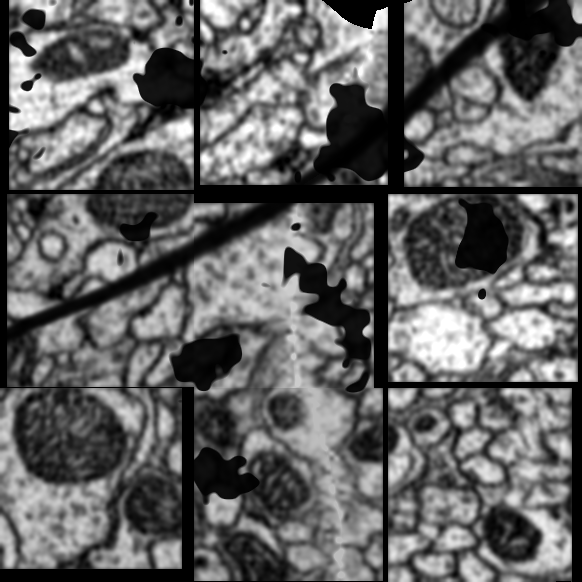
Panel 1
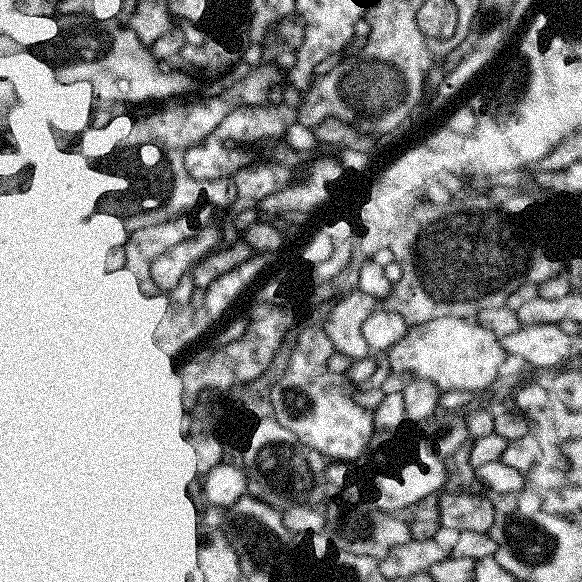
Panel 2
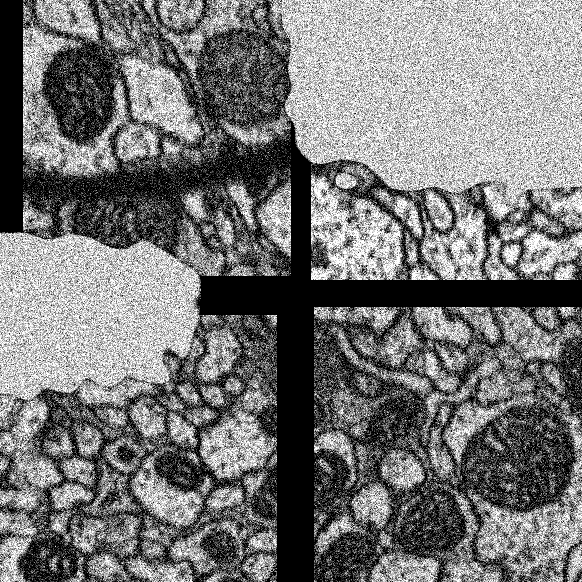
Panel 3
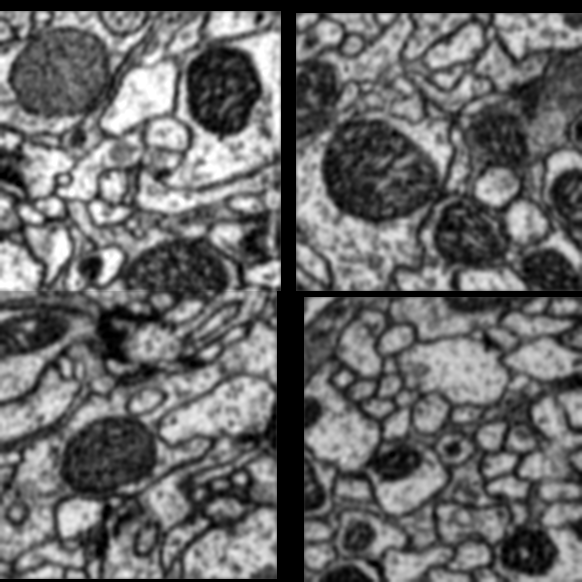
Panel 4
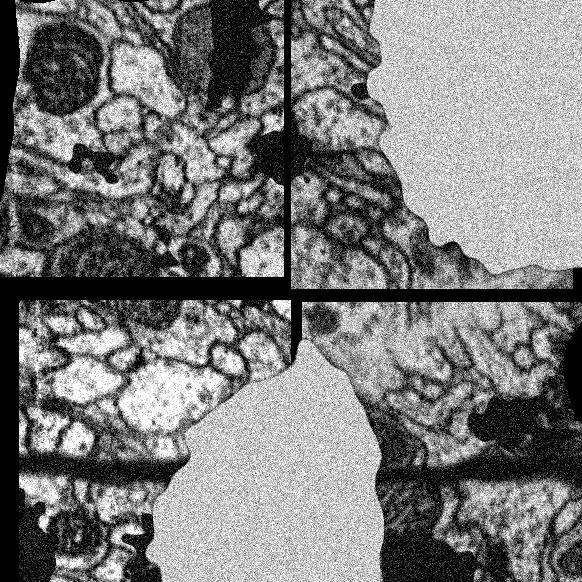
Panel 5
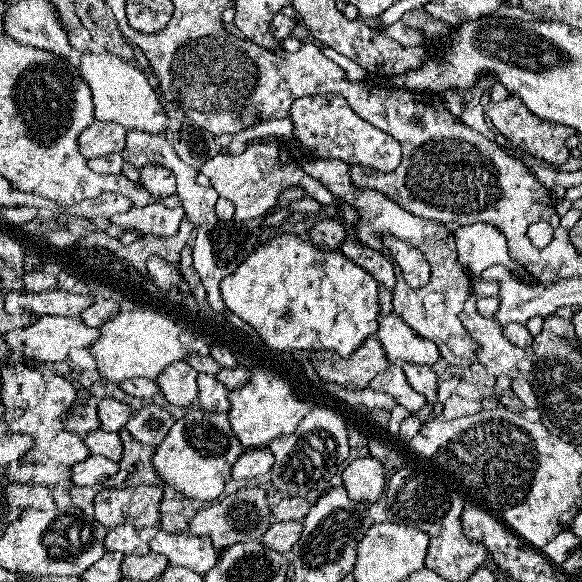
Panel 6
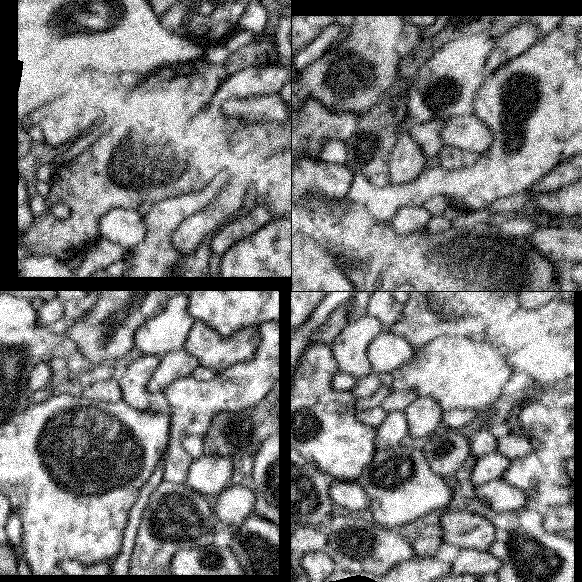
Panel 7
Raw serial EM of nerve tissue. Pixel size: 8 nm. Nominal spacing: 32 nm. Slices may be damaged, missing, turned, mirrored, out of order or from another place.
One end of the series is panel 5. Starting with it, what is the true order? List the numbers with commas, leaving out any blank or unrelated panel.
5, 4, 3, 6, 1, 2, 7

